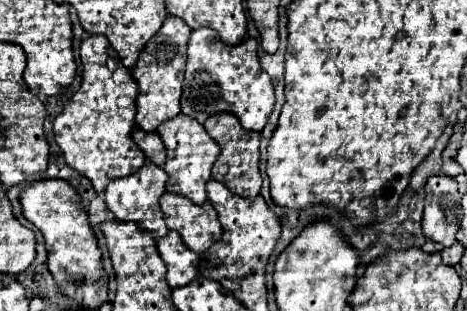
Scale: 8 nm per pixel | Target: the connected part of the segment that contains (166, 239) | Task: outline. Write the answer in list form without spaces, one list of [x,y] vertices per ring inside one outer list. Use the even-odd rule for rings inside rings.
[[[170,231],[162,239],[158,239],[158,253],[164,259],[168,273],[166,281],[172,289],[188,285],[196,275],[198,275],[198,255],[190,251],[184,243],[182,237],[176,231]]]

